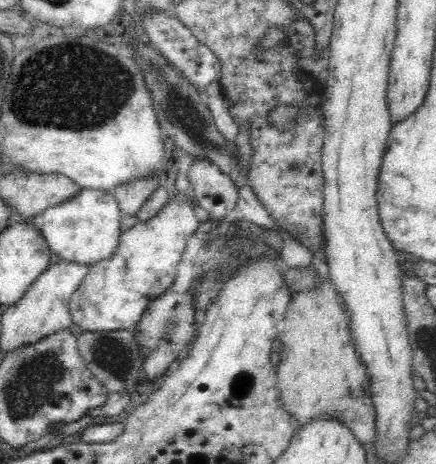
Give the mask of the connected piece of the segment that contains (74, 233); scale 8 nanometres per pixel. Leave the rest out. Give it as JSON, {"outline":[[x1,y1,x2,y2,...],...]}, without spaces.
{"outline":[[82,188,70,200,53,204,41,212,43,225,41,234,53,254,63,260,78,262,79,264,95,264,107,256,111,256,121,230,121,213,119,205,111,193]]}

